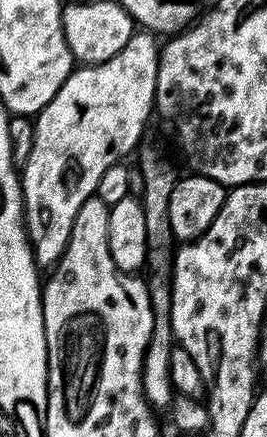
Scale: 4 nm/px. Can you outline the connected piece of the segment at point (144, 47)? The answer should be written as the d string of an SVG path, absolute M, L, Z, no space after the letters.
M136 30L117 57L109 57L109 61L104 63L76 66L61 89L57 89L53 101L49 101L49 105L34 116L31 153L27 162L22 164L21 182L27 236L40 268L55 267L69 245L73 221L81 205L85 205L85 201L98 192L105 171L114 163L124 162L128 158L126 155L138 145L147 127L147 118L153 115L160 50L160 40L152 32Z

